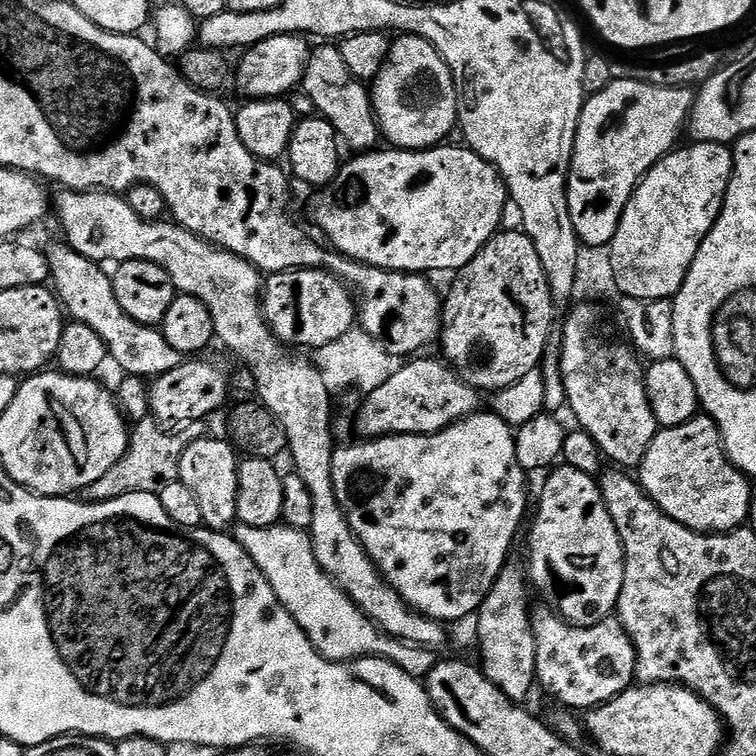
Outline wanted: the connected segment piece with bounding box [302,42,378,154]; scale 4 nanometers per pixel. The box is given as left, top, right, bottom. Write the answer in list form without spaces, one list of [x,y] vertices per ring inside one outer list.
[[[324,42],[321,48],[311,49],[308,64],[304,67],[302,89],[308,95],[308,100],[317,108],[321,117],[332,124],[335,135],[345,144],[348,143],[353,153],[363,154],[375,149],[376,136],[378,140],[378,125],[376,111],[372,108],[372,97],[365,81],[354,78],[342,58],[339,47]]]

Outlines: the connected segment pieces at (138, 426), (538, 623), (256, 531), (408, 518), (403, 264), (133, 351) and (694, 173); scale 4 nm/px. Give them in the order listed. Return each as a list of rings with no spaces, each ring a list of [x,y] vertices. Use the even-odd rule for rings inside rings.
[[[151,418],[135,421],[128,438],[128,449],[114,466],[110,466],[110,470],[106,470],[106,474],[102,474],[100,484],[108,484],[109,497],[135,492],[159,493],[163,484],[180,479],[180,458],[189,439],[189,433],[184,430],[165,430]]]
[[[549,610],[541,616],[533,615],[532,633],[536,651],[536,683],[541,689],[544,687],[558,703],[568,708],[591,710],[633,687],[636,680],[636,651],[619,619],[609,618],[589,628],[578,628],[555,611]],[[558,648],[566,648],[566,658],[554,658]]]
[[[237,523],[234,539],[258,566],[266,582],[270,582],[278,602],[282,602],[312,644],[319,645],[320,640],[344,640],[345,657],[380,656],[383,660],[394,662],[394,666],[406,670],[406,674],[419,681],[423,681],[429,670],[437,664],[438,656],[433,649],[396,640],[365,618],[344,591],[318,566],[312,549],[312,537],[307,531],[287,526],[255,528]]]
[[[480,410],[475,414],[464,417],[457,424],[451,424],[433,436],[377,436],[365,439],[364,444],[348,444],[345,448],[337,447],[332,453],[332,481],[340,508],[344,511],[344,518],[348,521],[352,532],[361,546],[380,571],[380,575],[401,598],[408,603],[409,608],[419,612],[421,616],[428,616],[432,620],[453,622],[464,618],[468,614],[480,611],[486,594],[494,586],[498,574],[509,563],[508,551],[516,540],[516,531],[524,520],[524,511],[529,511],[528,484],[524,468],[518,462],[516,453],[516,437],[514,429],[502,418],[496,416],[492,410]]]
[[[437,146],[422,152],[410,152],[407,150],[388,150],[388,158],[378,158],[380,168],[376,180],[372,180],[372,202],[358,210],[326,210],[326,204],[315,204],[309,199],[306,204],[307,211],[312,214],[312,220],[332,239],[331,247],[341,256],[348,256],[359,264],[369,264],[375,268],[385,268],[387,272],[414,272],[417,274],[433,274],[432,272],[455,273],[465,268],[474,257],[486,246],[486,242],[501,231],[504,220],[504,207],[509,207],[510,197],[508,187],[504,184],[500,171],[490,162],[486,162],[477,152],[473,152],[467,146],[460,148],[448,148],[449,146]]]
[[[59,243],[54,245],[52,249],[47,249],[46,252],[51,287],[57,295],[63,311],[75,323],[90,326],[90,330],[94,330],[94,334],[98,334],[98,338],[102,338],[102,342],[108,347],[108,355],[113,365],[116,363],[122,371],[129,372],[132,375],[129,377],[132,378],[144,378],[140,376],[155,378],[174,370],[179,364],[184,363],[186,359],[185,353],[170,347],[159,327],[145,326],[134,322],[125,314],[122,306],[118,306],[118,298],[114,298],[114,290],[112,289],[112,277],[107,271],[104,273],[100,269],[103,267],[97,261],[87,260],[85,256],[69,248],[67,243]]]
[[[689,143],[689,148],[683,146],[677,147],[660,159],[655,166],[645,174],[643,180],[637,184],[634,194],[630,198],[630,202],[626,206],[626,210],[622,214],[622,218],[618,222],[618,230],[614,234],[612,243],[612,260],[614,268],[614,282],[617,283],[617,290],[621,297],[627,298],[632,302],[668,302],[676,295],[678,289],[682,286],[682,282],[686,278],[686,274],[690,270],[690,266],[694,262],[694,258],[698,254],[698,250],[702,246],[702,242],[706,238],[706,234],[710,234],[710,230],[714,226],[714,222],[718,218],[718,214],[724,205],[726,198],[726,190],[728,183],[732,177],[732,148],[726,144],[698,144]]]

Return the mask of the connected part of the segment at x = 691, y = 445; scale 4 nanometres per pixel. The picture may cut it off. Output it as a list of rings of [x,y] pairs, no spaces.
[[[698,414],[690,422],[673,428],[660,428],[650,442],[638,469],[638,483],[646,495],[670,518],[695,532],[733,532],[741,527],[752,508],[749,477],[738,471],[724,453],[720,431],[707,414]]]

